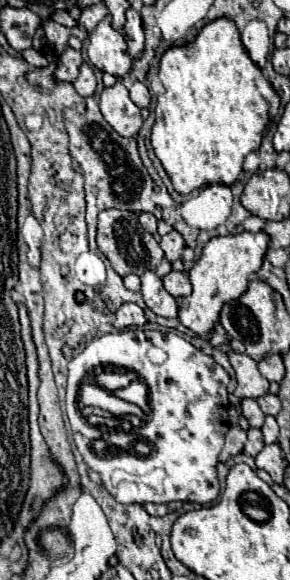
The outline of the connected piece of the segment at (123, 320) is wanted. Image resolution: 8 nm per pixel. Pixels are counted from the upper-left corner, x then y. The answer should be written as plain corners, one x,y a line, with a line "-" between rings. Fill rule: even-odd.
122,304
114,318
114,328
130,328
144,324
146,324
146,316
138,304

